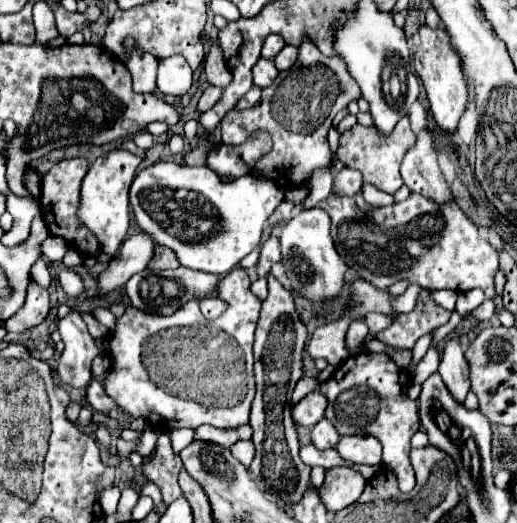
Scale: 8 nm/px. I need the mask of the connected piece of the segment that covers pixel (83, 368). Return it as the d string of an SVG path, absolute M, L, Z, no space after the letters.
M70 308L66 318L58 320L58 332L64 342L64 352L56 366L56 378L66 388L84 390L88 388L88 380L92 380L90 366L100 350L86 328L86 322L74 308Z

